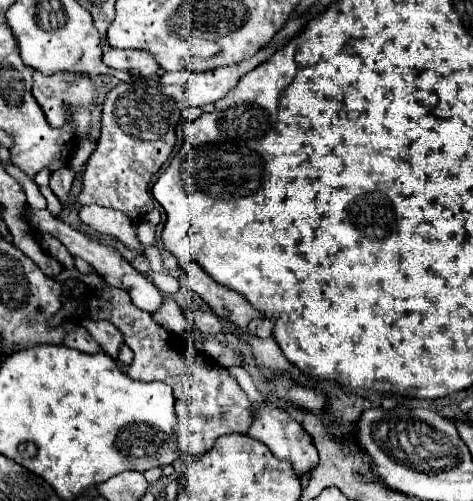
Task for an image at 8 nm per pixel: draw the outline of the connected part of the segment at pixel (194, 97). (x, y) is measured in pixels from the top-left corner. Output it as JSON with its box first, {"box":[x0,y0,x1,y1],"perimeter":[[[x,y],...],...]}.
{"box":[186,48,274,106],"perimeter":[[[266,48],[266,50],[258,50],[252,58],[228,66],[228,68],[218,68],[212,72],[204,72],[204,74],[192,74],[190,80],[186,82],[188,88],[188,96],[186,96],[186,104],[188,106],[204,106],[204,104],[212,104],[220,98],[224,98],[236,84],[238,80],[248,74],[250,70],[254,70],[256,66],[260,66],[264,60],[268,60],[272,56],[274,48]]]}

